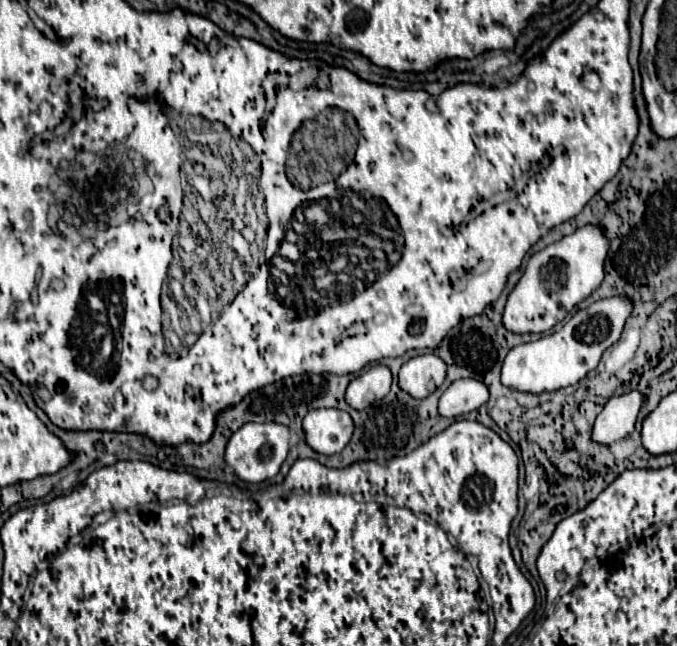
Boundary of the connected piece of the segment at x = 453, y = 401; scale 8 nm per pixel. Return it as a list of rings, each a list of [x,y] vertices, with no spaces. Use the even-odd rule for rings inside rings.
[[[458,379],[444,391],[438,403],[438,413],[448,419],[462,417],[470,411],[476,411],[488,401],[488,387],[478,379]]]

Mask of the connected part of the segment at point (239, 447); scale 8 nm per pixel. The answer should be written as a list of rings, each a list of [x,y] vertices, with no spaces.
[[[246,423],[230,437],[224,459],[234,469],[238,479],[246,483],[260,483],[280,471],[280,465],[288,455],[288,439],[290,431],[280,423]]]

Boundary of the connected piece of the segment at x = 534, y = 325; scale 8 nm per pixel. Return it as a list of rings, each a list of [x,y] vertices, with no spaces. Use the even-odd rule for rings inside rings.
[[[586,225],[572,235],[548,245],[532,255],[526,263],[524,275],[510,291],[502,323],[510,333],[546,333],[562,321],[578,303],[588,299],[604,279],[604,259],[608,253],[608,239],[600,227]]]

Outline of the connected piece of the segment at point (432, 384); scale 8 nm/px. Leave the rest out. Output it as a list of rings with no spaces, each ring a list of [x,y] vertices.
[[[432,353],[418,355],[406,361],[398,373],[398,385],[414,399],[424,399],[434,393],[446,377],[444,361]]]

